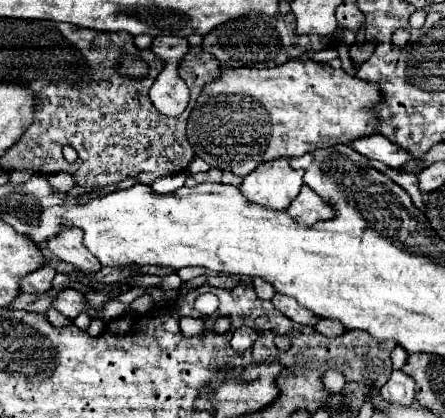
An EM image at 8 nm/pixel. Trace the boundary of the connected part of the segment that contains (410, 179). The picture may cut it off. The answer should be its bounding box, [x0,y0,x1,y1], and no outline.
[370,160,426,213]

